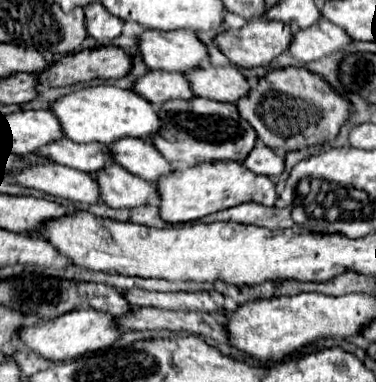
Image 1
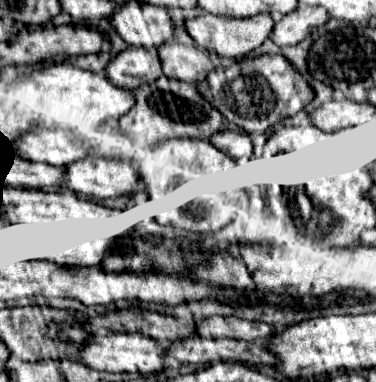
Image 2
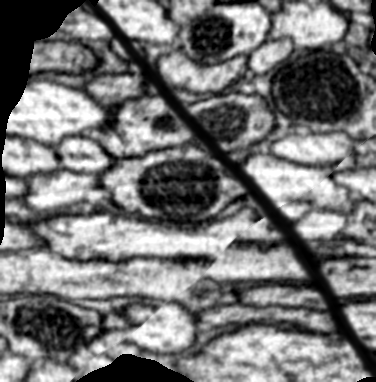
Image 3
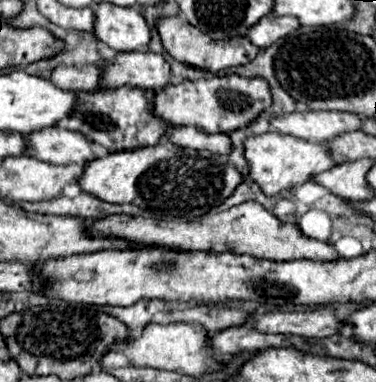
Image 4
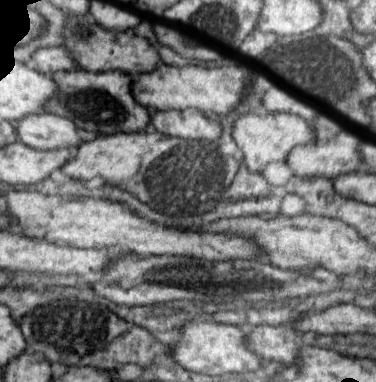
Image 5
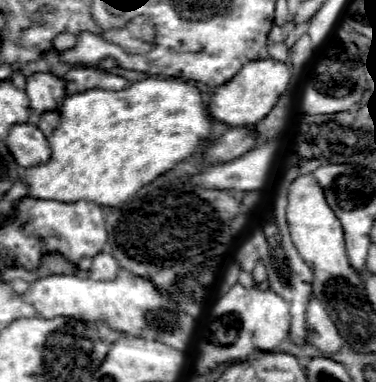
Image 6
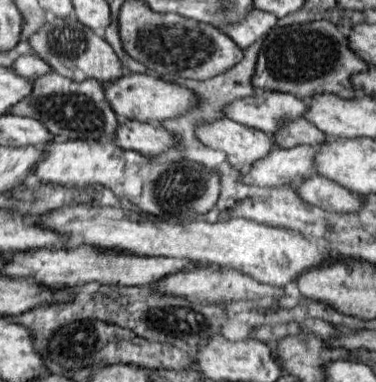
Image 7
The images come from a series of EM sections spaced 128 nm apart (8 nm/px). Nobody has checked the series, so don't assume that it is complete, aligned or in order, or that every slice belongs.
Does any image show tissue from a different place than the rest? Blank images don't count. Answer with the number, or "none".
6

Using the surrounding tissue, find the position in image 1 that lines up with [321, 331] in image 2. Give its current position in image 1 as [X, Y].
[314, 316]

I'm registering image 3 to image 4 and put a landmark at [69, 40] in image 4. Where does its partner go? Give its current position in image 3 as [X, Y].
[71, 46]

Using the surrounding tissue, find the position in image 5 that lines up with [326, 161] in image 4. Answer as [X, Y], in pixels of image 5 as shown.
[334, 141]

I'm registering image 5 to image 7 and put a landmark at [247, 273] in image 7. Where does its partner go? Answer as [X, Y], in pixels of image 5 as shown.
[246, 266]

